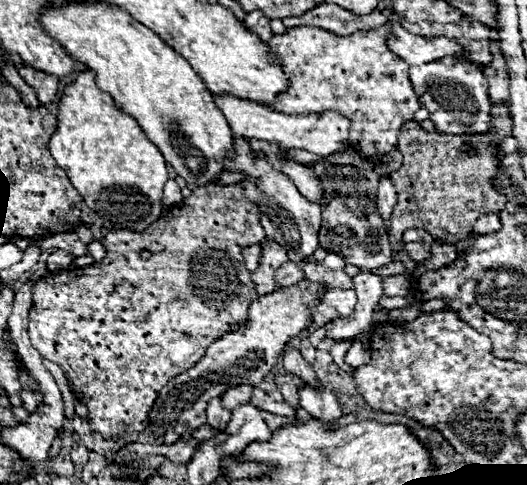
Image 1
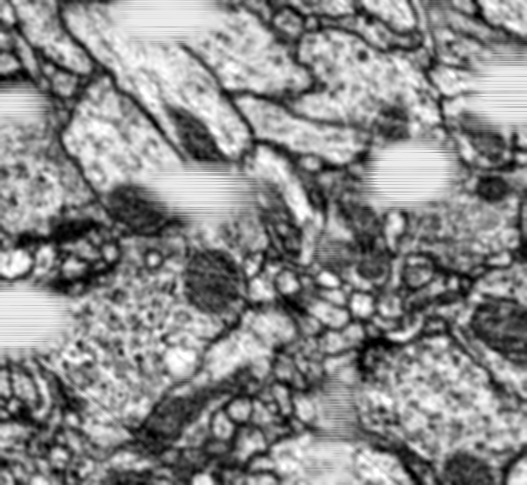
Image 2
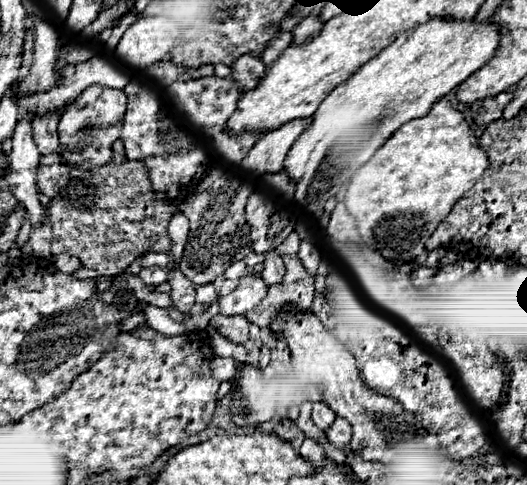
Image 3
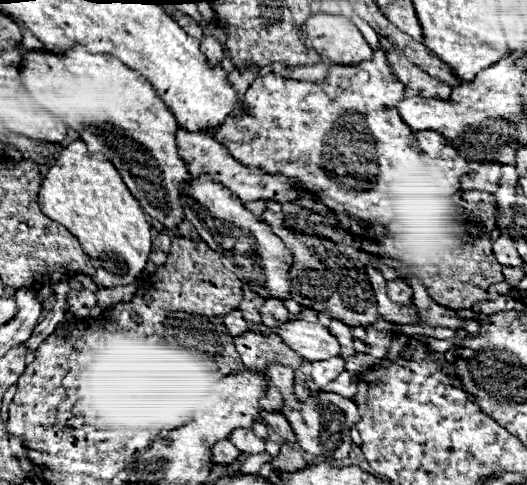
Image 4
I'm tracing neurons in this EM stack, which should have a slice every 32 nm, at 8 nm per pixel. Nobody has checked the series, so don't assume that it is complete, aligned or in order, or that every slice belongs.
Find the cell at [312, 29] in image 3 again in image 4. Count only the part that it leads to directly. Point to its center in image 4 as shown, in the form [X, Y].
[212, 50]

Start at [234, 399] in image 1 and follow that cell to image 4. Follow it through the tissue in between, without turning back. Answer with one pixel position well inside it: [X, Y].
[247, 442]

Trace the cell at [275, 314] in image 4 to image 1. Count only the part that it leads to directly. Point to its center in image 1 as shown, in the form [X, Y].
[289, 273]

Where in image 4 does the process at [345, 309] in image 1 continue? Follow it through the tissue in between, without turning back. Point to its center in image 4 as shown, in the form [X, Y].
[311, 342]

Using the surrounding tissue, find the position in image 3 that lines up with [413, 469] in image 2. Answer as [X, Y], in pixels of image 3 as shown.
[161, 471]

